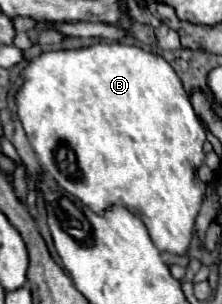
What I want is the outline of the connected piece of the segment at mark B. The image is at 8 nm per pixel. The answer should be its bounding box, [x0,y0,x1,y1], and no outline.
[16,42,206,254]

